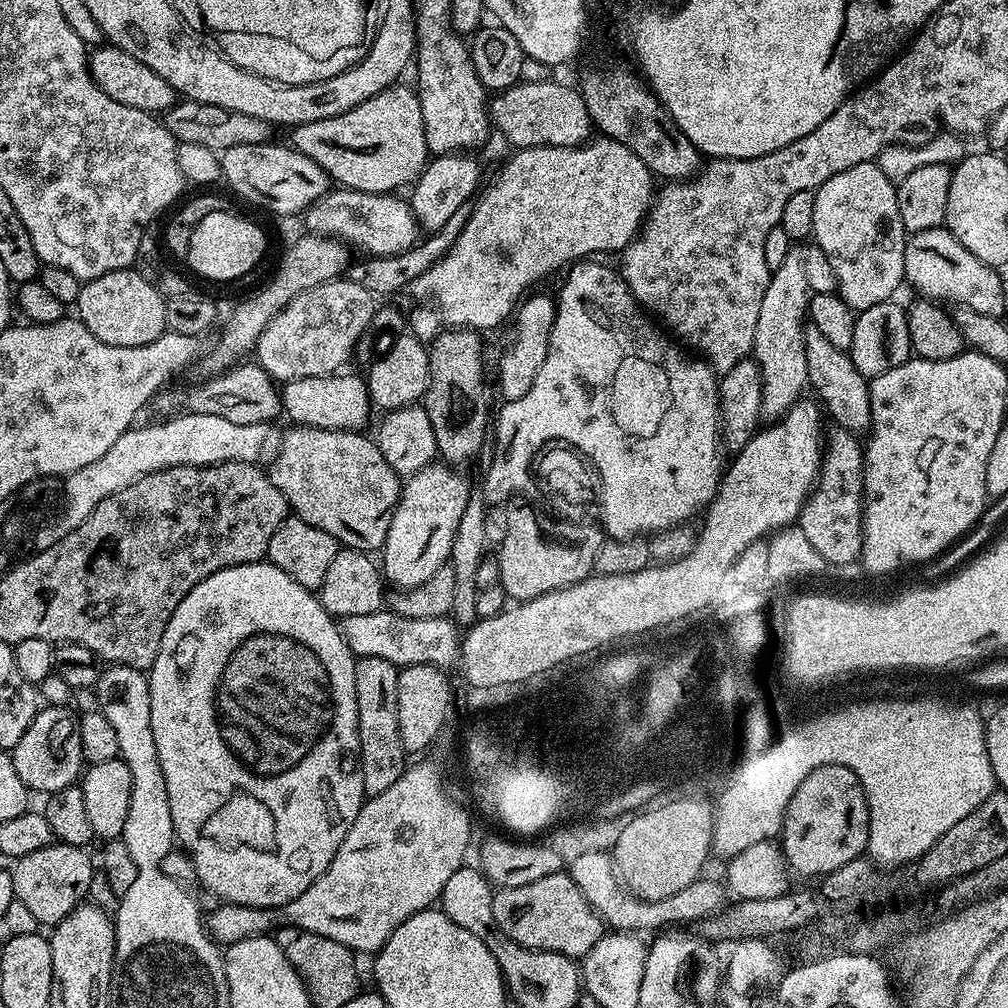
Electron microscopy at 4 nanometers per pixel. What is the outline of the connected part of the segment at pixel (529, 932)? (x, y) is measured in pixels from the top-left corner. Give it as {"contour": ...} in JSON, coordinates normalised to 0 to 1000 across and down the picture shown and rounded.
{"contour":[[[560,863],[542,867],[534,875],[522,875],[522,879],[495,882],[489,891],[489,912],[495,923],[518,940],[553,944],[566,950],[585,946],[601,927],[599,914]]]}

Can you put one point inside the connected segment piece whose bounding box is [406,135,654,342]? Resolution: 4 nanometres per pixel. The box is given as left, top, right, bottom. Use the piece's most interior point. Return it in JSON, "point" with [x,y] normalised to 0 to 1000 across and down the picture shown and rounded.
{"point":[544,204]}

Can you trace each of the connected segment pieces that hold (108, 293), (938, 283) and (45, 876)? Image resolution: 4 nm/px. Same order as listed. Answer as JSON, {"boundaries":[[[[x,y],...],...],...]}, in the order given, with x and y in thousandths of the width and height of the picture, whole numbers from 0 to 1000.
{"boundaries":[[[[122,266],[80,281],[73,309],[93,335],[109,343],[145,343],[145,339],[153,339],[167,324],[163,299],[144,276],[131,266]]],[[[934,224],[927,228],[915,228],[914,230],[904,231],[900,235],[897,243],[897,277],[903,283],[910,286],[914,295],[920,296],[926,300],[936,300],[940,304],[951,304],[961,306],[970,312],[982,312],[983,313],[995,314],[996,311],[996,282],[992,279],[993,271],[976,262],[946,232],[941,230],[939,225]]],[[[54,835],[42,843],[34,843],[34,847],[19,850],[10,861],[14,892],[23,895],[42,919],[62,915],[76,899],[84,896],[87,888],[93,858],[85,846],[83,841]]]]}

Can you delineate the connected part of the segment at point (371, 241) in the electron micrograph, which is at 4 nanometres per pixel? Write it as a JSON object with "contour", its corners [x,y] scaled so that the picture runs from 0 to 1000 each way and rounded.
{"contour":[[[337,185],[313,198],[300,211],[300,218],[309,233],[336,238],[350,247],[353,245],[362,255],[395,252],[410,246],[419,230],[409,211],[408,201],[395,195],[393,192],[356,190]]]}

